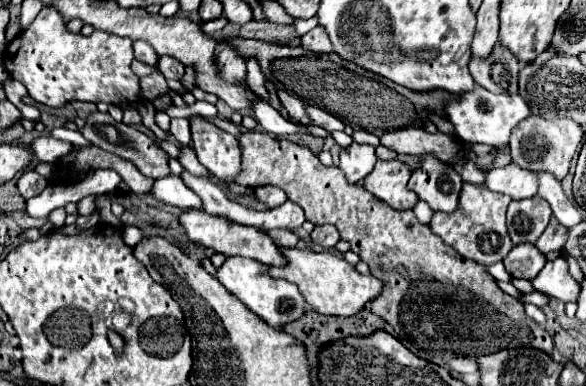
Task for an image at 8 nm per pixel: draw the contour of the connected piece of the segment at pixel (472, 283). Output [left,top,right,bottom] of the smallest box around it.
[237,130,553,360]

